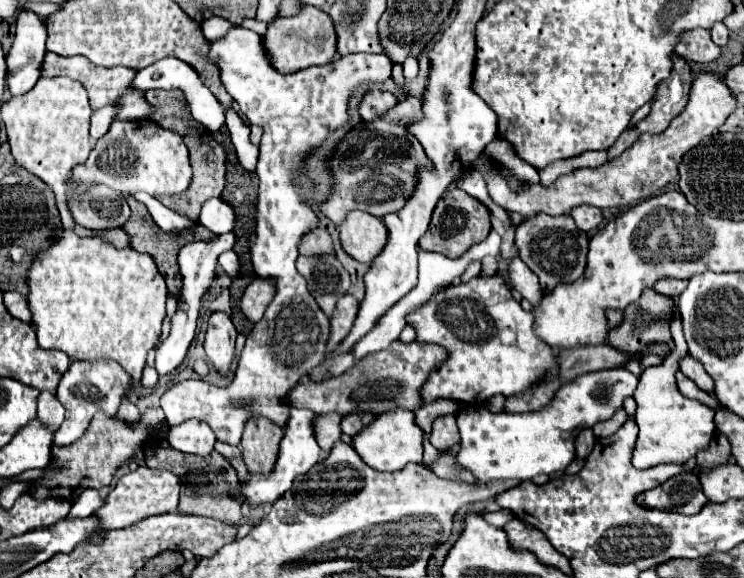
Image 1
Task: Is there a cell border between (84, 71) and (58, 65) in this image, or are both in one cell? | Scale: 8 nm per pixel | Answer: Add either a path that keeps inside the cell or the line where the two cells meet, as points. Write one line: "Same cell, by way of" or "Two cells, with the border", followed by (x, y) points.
Same cell, by way of (82, 69)

